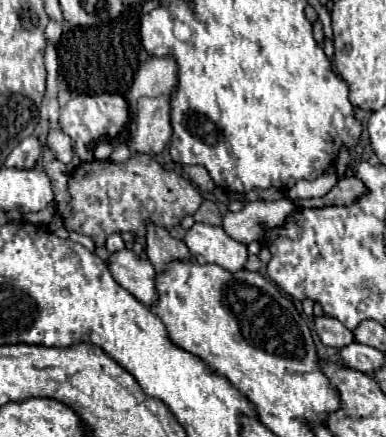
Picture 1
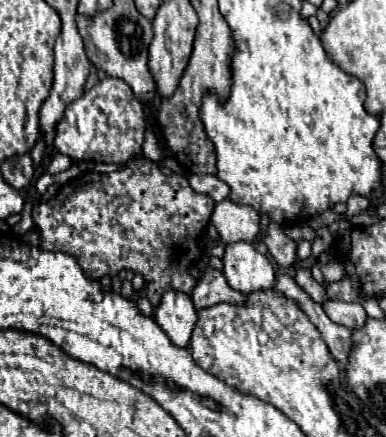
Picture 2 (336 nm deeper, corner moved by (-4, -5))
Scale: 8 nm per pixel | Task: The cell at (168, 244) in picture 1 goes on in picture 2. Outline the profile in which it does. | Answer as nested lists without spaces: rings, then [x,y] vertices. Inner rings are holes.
[[[201,261],[199,265],[203,269],[203,277],[199,279],[197,287],[191,293],[193,305],[197,309],[205,309],[205,307],[213,307],[217,303],[229,303],[229,305],[245,305],[247,295],[235,291],[229,287],[227,279],[223,277],[221,271],[213,269],[207,265],[207,261]]]

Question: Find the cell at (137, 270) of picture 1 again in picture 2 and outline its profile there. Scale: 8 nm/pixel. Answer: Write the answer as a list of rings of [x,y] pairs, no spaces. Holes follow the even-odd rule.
[[[167,291],[165,299],[161,299],[161,307],[155,307],[155,321],[173,345],[187,349],[197,323],[197,309],[189,295],[181,291]]]

